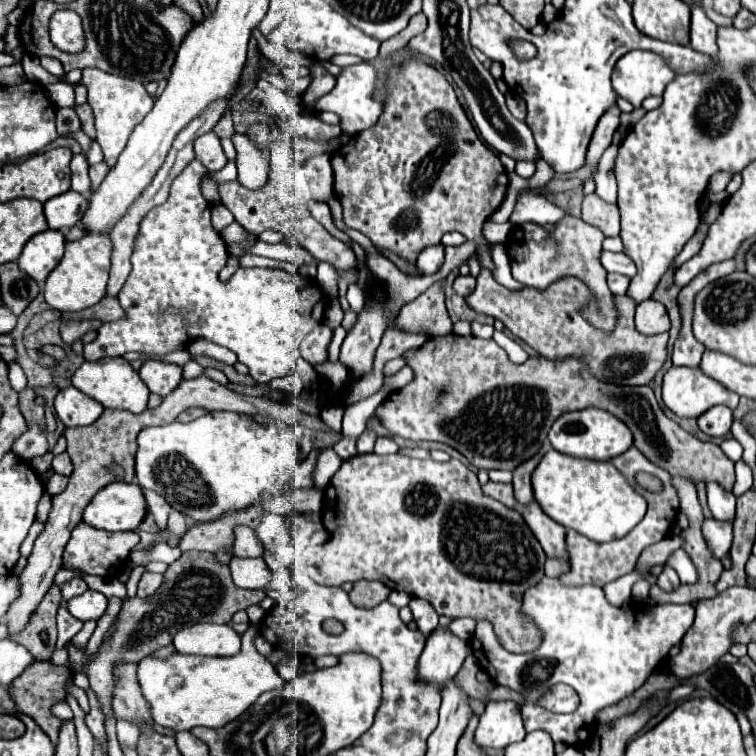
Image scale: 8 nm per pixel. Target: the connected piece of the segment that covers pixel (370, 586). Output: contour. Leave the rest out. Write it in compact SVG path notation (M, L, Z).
M359 580L353 584L353 590L349 592L349 598L359 608L375 608L383 600L387 600L391 594L391 588L387 588L383 582L369 582Z

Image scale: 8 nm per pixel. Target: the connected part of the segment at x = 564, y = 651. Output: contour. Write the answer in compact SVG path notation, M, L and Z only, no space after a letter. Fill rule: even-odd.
M547 576L539 584L527 590L527 594L523 596L521 608L523 608L521 612L535 622L535 626L539 628L543 636L541 646L537 650L527 652L527 654L513 654L513 652L507 652L505 648L499 648L499 638L495 638L491 622L479 620L472 638L471 648L475 651L473 654L479 658L481 666L487 668L487 674L491 676L495 684L517 690L527 698L527 704L521 706L527 732L545 730L551 734L553 740L565 742L569 746L577 742L585 742L593 734L595 724L597 724L595 716L601 708L611 706L619 702L621 698L629 696L633 690L637 690L647 680L651 670L657 668L659 662L663 662L669 656L669 650L681 642L681 638L685 636L685 632L689 630L695 618L695 608L691 608L691 604L657 604L655 610L651 610L651 614L643 612L641 606L637 608L637 612L633 608L625 612L621 608L611 606L605 600L605 594L599 586L565 588L557 578L547 578ZM557 682L575 686L575 690L579 692L579 706L573 714L547 712L545 708L539 708L535 704L537 698L543 692L547 692L547 690L541 690L541 684L557 684Z

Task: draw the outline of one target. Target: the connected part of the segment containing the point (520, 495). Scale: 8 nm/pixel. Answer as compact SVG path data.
M543 450L537 454L537 458L523 462L523 466L517 466L513 470L513 494L519 506L525 506L533 502L533 490L531 490L531 472L539 464L539 458L543 456Z

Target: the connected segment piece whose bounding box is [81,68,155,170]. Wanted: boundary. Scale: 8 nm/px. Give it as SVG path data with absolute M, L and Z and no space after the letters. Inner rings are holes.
M93 68L83 72L81 82L89 90L89 100L87 102L93 108L93 114L95 114L97 142L103 148L103 160L111 170L115 166L121 150L125 148L129 134L145 118L145 114L151 112L151 108L155 106L155 100L149 96L149 92L145 90L143 84L139 84L139 82L135 82L131 78L103 74L101 70L93 70Z

